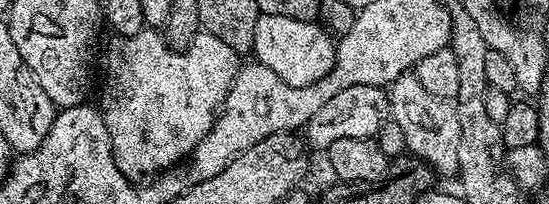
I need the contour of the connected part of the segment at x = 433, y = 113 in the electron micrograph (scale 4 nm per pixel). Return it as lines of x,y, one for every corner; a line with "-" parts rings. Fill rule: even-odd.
402,74
388,87
388,114
398,125
400,133
406,137
406,146
425,165
434,171
435,175
457,175
460,164
460,120
458,108
453,101
432,96
424,84
413,74

